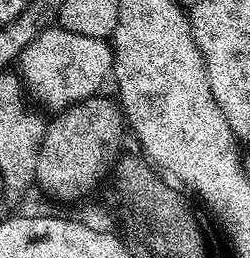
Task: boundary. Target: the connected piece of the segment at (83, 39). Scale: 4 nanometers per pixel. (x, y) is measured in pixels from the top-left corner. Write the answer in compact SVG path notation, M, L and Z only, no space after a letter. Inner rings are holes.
M46 27L23 50L21 63L20 81L25 92L29 96L31 93L40 104L54 109L50 111L61 111L101 90L98 88L108 81L114 68L114 50L109 40L76 35L61 27Z

